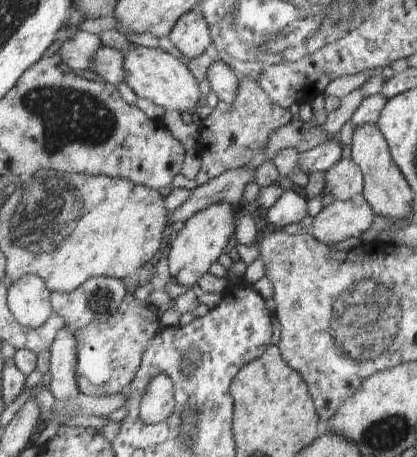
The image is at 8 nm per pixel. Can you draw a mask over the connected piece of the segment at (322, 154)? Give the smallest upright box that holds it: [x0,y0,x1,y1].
[298,139,343,174]

